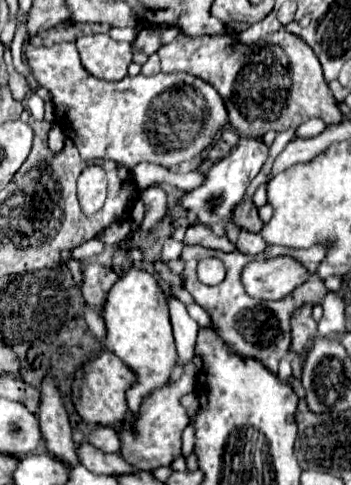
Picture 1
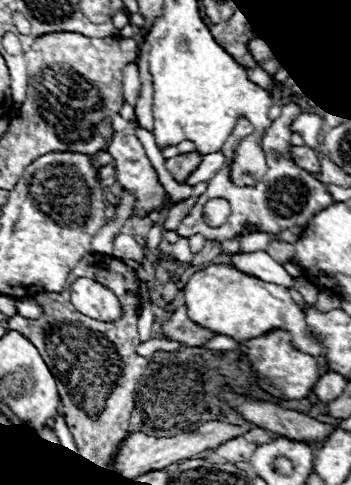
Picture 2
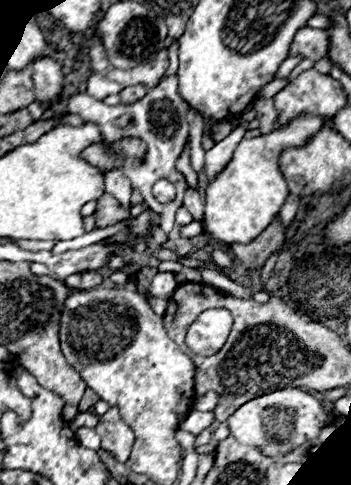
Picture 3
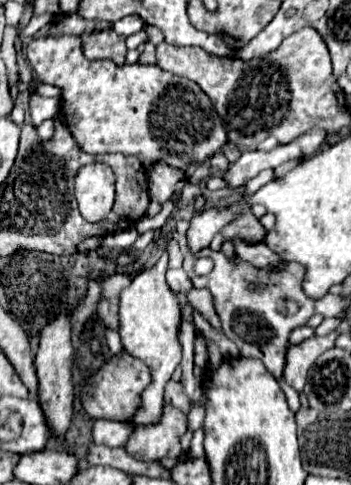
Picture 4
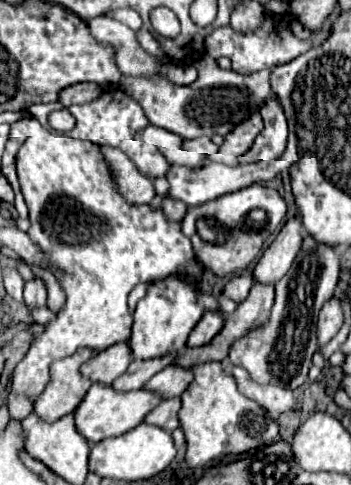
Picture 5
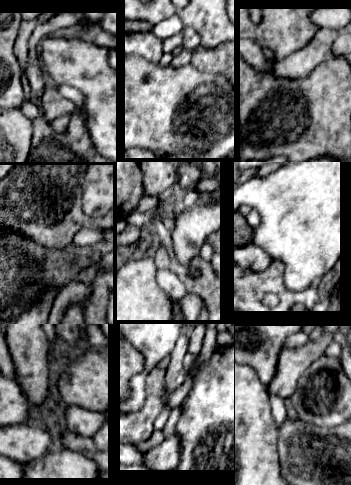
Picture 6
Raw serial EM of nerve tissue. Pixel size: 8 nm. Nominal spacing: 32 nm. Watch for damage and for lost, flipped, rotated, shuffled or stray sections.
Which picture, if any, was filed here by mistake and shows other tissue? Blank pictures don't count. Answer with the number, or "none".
5

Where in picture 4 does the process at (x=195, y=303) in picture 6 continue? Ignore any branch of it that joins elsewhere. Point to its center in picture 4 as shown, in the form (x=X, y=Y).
(x=201, y=300)

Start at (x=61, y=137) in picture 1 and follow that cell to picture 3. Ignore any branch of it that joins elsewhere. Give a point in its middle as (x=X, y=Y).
(x=205, y=403)

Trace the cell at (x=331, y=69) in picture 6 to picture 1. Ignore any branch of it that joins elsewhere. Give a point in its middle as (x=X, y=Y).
(x=280, y=81)

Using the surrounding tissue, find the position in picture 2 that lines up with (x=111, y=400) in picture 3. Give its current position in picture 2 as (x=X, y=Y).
(x=3, y=220)

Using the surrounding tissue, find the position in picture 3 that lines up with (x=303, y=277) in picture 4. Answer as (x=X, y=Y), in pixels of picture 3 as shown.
(x=93, y=144)

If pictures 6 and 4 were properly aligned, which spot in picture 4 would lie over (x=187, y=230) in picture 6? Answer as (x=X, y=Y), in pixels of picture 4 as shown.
(x=198, y=226)

